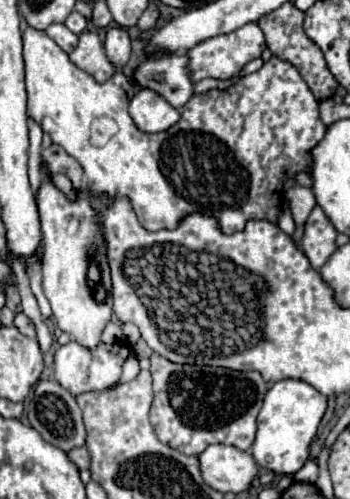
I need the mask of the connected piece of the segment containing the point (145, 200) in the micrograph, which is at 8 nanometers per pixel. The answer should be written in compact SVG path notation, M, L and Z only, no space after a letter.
M26 28L26 32L22 34L22 40L24 40L24 64L26 64L26 90L28 90L28 116L36 120L36 124L42 126L42 130L46 134L50 134L52 142L62 146L72 158L76 158L82 168L84 168L84 178L86 178L86 186L90 190L92 196L106 196L108 200L114 200L114 198L128 198L140 224L150 230L150 232L156 232L156 230L174 230L186 216L190 214L206 214L206 216L216 216L218 224L220 224L220 230L224 234L232 234L232 232L240 232L246 228L246 222L248 220L268 220L272 224L278 224L278 206L276 206L276 198L282 194L282 188L284 188L284 182L286 180L292 180L296 174L300 172L310 172L312 170L312 148L316 148L324 134L326 134L326 126L322 124L320 120L320 114L318 114L318 100L314 98L314 94L310 92L310 88L306 86L306 82L302 80L302 76L298 74L298 70L286 62L286 60L280 60L278 56L272 56L268 62L264 62L264 66L254 72L254 74L246 74L242 78L238 78L230 88L226 90L220 90L220 88L212 88L208 90L206 94L196 94L190 98L190 102L182 108L182 118L172 126L168 128L166 132L158 132L158 134L148 134L148 132L142 132L138 130L138 126L134 124L134 120L130 118L128 114L128 100L130 100L130 88L132 88L132 80L126 78L122 72L116 72L112 78L108 78L106 82L98 84L92 76L88 76L86 72L82 72L78 66L74 66L68 58L66 52L62 52L58 48L58 44L48 38L46 32L42 30L34 30L34 28Z

